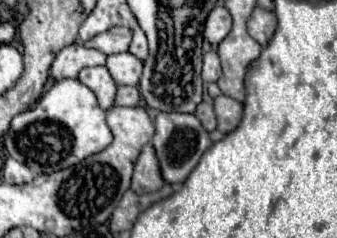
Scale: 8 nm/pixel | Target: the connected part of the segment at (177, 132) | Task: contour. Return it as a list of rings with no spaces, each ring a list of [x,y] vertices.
[[[160,112],[154,120],[154,126],[156,126],[156,134],[154,134],[152,144],[154,144],[156,156],[160,160],[160,170],[162,170],[164,182],[176,184],[176,182],[186,180],[186,176],[198,164],[200,156],[212,146],[208,132],[204,130],[204,126],[200,124],[200,120],[194,114],[178,114],[178,112]]]

